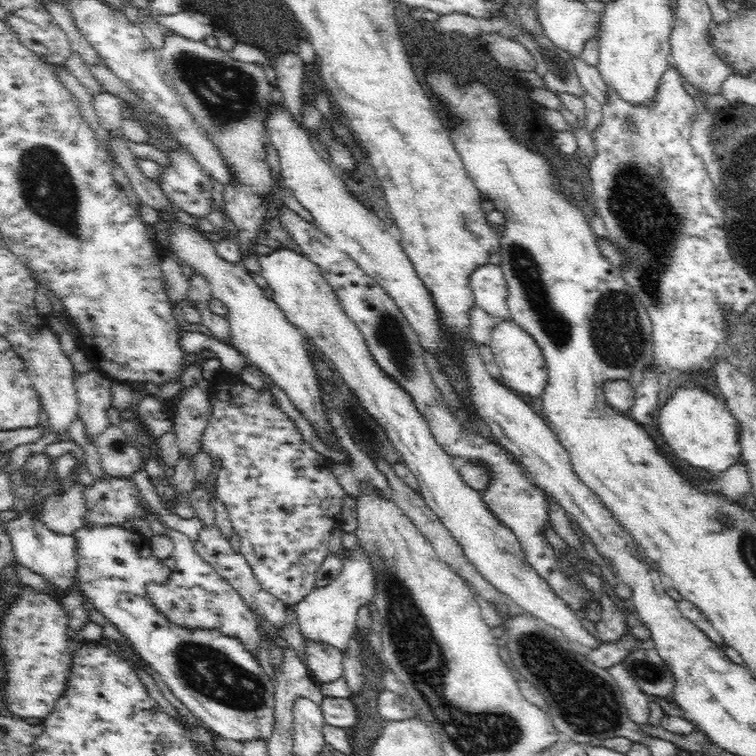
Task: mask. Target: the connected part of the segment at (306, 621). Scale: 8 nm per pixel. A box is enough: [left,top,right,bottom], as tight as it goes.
[292,548,376,650]

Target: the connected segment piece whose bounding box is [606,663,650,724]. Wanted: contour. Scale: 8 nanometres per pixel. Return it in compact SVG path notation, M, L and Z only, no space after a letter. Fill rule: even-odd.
M622 664L610 666L608 669L612 678L619 684L622 690L622 699L628 709L628 717L638 724L648 724L650 720L650 697L638 683L632 678L632 672L624 668Z

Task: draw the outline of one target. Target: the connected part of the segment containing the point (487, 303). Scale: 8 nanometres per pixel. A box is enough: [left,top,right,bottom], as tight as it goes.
[468,262,511,320]

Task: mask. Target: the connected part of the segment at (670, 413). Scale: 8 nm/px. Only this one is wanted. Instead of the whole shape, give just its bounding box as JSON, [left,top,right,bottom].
[657,384,740,472]

